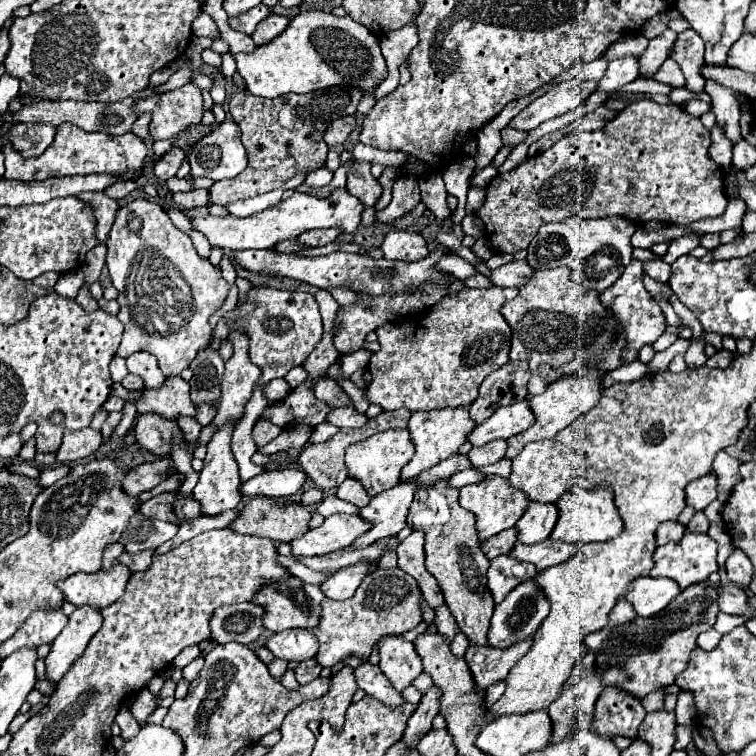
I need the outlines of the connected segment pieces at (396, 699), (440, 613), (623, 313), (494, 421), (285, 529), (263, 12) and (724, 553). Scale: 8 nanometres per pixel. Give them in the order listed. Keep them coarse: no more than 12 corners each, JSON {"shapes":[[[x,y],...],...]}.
{"shapes":[[[370,662],[354,668],[356,684],[388,706],[404,704],[382,670]],[[446,604],[438,606],[436,630],[448,640],[458,632],[458,624]],[[632,260],[620,280],[600,294],[626,340],[622,364],[666,330],[662,312]],[[528,402],[498,408],[466,440],[484,446],[530,428]],[[258,496],[230,524],[238,534],[288,542],[312,514]],[[264,4],[228,18],[230,28],[250,36],[262,18],[270,16]],[[722,526],[708,532],[718,542],[718,566],[722,568],[732,554],[732,538]]]}

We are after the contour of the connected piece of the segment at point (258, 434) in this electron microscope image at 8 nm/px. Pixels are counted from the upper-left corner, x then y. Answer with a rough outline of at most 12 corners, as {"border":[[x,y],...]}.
{"border":[[268,420],[254,424],[252,438],[262,448],[272,442],[282,428]]}

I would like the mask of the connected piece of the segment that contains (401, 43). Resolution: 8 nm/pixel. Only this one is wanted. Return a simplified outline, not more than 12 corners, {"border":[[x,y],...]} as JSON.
{"border":[[414,20],[382,34],[388,77],[376,89],[376,101],[399,85],[399,66],[418,44]]}

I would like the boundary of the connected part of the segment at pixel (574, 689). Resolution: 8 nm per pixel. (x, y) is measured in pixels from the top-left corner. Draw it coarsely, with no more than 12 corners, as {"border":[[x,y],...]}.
{"border":[[584,652],[546,708],[552,744],[594,714],[600,692],[594,652]]}

